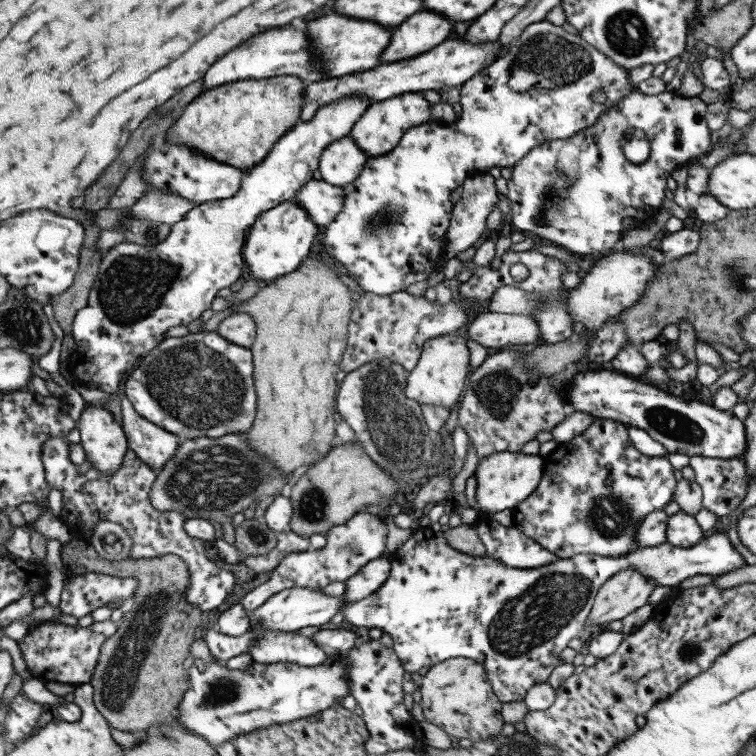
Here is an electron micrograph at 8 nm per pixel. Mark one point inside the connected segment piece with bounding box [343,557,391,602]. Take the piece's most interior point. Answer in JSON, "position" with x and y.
{"position":[369,578]}

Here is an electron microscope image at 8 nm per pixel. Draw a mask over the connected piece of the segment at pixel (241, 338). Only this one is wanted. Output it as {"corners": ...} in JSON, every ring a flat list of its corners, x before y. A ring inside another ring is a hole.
{"corners":[[232,313,220,322,217,333,222,338,249,349,255,341,257,326,248,313]]}

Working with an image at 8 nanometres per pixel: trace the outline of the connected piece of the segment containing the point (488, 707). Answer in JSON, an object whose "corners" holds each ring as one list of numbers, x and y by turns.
{"corners":[[464,657,437,662,424,674,418,689,422,694,421,707,425,720,435,724,438,728,442,728,450,736,459,739,468,738,468,740,475,742,500,735,505,723,501,715,503,702,500,702,500,699,494,694,492,685,487,678,485,666,482,666,479,662]]}

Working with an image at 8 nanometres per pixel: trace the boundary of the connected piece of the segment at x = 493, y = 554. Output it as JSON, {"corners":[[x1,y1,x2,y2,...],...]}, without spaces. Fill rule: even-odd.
{"corners":[[480,514,473,526,485,546,486,555,512,568,533,569,558,562,560,558,544,549,521,530,493,520,492,514]]}

